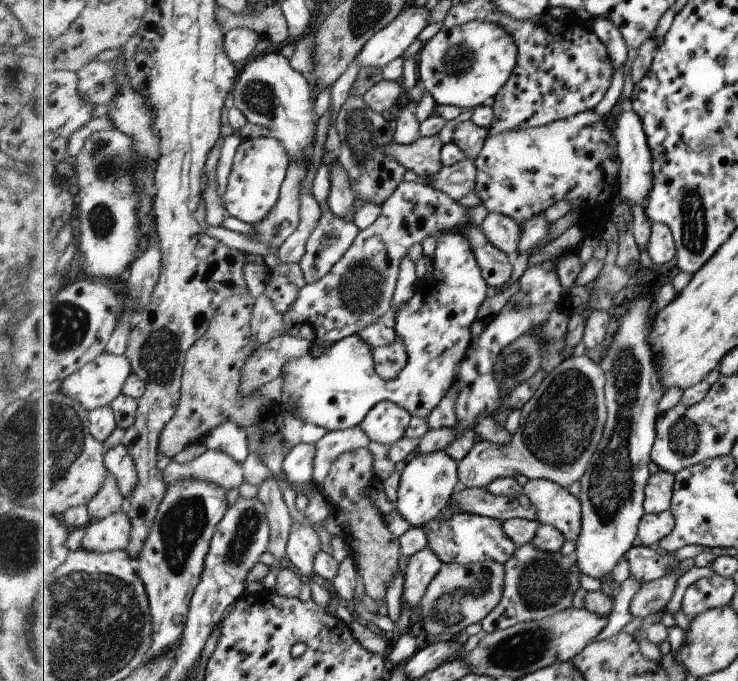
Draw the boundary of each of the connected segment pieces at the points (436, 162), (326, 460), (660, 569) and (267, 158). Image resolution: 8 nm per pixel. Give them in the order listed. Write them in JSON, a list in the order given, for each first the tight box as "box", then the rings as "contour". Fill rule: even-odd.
[{"box":[385,136,443,184],"contour":[[[439,136],[421,137],[413,144],[399,144],[393,140],[391,144],[385,146],[385,156],[395,158],[399,164],[405,168],[413,170],[421,178],[427,178],[427,184],[435,180],[435,176],[443,170],[442,148]]]},{"box":[314,427,373,486],"contour":[[[352,427],[329,431],[328,434],[317,442],[316,458],[314,460],[314,482],[320,486],[327,478],[331,464],[345,452],[353,452],[359,448],[366,448],[373,442],[369,439],[362,427]]]},{"box":[626,543,679,588],"contour":[[[640,543],[635,544],[626,554],[627,560],[631,564],[631,576],[635,580],[643,582],[640,588],[647,582],[663,578],[673,568],[673,564],[679,562],[677,556],[673,556],[672,553],[661,554]]]},{"box":[224,136,291,225],"contour":[[[263,136],[243,141],[238,146],[224,195],[229,200],[230,214],[251,225],[263,222],[279,201],[289,164],[291,159],[285,146],[275,138]]]}]

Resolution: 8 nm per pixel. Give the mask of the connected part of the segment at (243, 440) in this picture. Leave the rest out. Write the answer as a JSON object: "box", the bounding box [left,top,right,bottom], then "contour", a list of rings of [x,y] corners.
{"box":[205,422,249,463],"contour":[[[225,422],[205,442],[207,449],[229,454],[236,462],[243,463],[249,456],[247,432],[236,423]]]}

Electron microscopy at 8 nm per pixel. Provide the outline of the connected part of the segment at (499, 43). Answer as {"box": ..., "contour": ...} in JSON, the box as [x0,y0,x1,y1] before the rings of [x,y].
{"box":[416,20,519,110],"contour":[[[477,20],[469,22],[461,28],[441,30],[419,50],[416,65],[419,72],[419,82],[432,95],[435,104],[449,105],[466,110],[480,107],[487,98],[494,99],[500,94],[517,68],[518,56],[519,48],[515,38],[505,28],[501,27],[501,24],[493,24],[489,20]]]}

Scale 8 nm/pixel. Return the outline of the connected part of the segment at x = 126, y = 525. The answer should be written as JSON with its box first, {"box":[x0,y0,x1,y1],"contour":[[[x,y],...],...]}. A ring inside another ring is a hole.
{"box":[81,511,132,553],"contour":[[[127,511],[114,513],[108,518],[93,522],[86,528],[81,548],[88,552],[111,553],[129,547],[132,523]]]}

